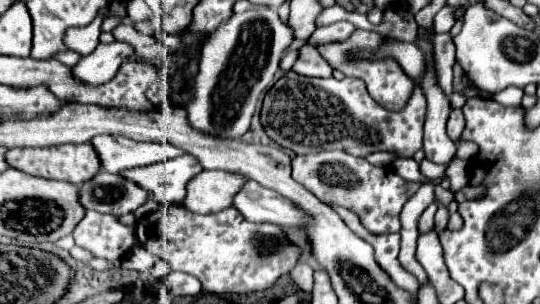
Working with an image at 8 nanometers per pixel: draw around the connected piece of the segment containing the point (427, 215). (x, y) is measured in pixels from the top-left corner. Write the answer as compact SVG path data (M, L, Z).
M432 203L432 205L420 215L420 221L418 221L418 231L420 231L420 233L434 229L434 213L436 213L436 203Z

